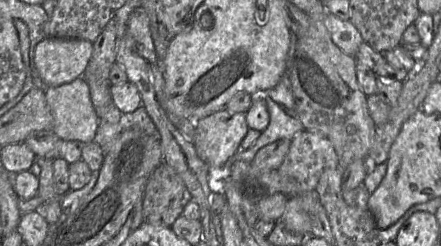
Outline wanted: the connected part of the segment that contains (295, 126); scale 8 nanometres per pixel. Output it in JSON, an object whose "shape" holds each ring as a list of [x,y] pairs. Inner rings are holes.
{"shape":[[[259,93],[259,95],[251,95],[252,97],[262,97],[267,106],[269,113],[269,124],[264,131],[261,132],[260,137],[248,149],[239,149],[233,157],[229,160],[227,167],[229,168],[233,161],[246,161],[250,163],[256,153],[264,146],[271,144],[280,139],[292,140],[298,135],[304,126],[297,118],[294,112],[287,111],[277,104],[266,93]]]}

